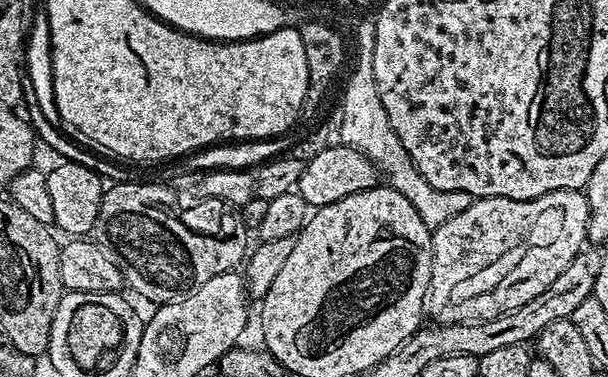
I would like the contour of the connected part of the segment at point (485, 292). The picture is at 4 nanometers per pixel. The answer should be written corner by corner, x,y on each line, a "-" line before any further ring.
554,190
529,200
477,198
465,212
434,227
431,235
431,283
425,299
426,309
436,323
484,322
521,304
529,304
584,249
587,242
589,204
583,190

